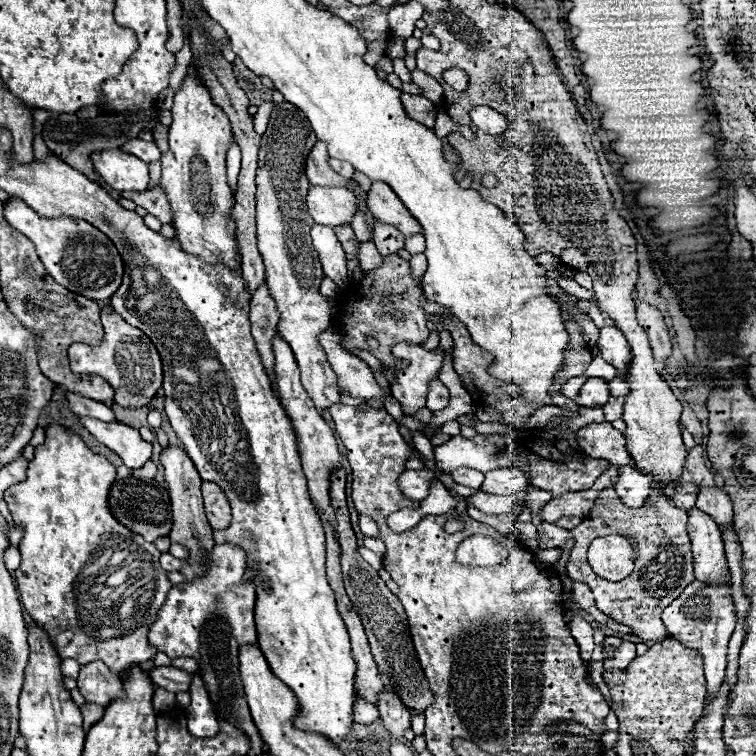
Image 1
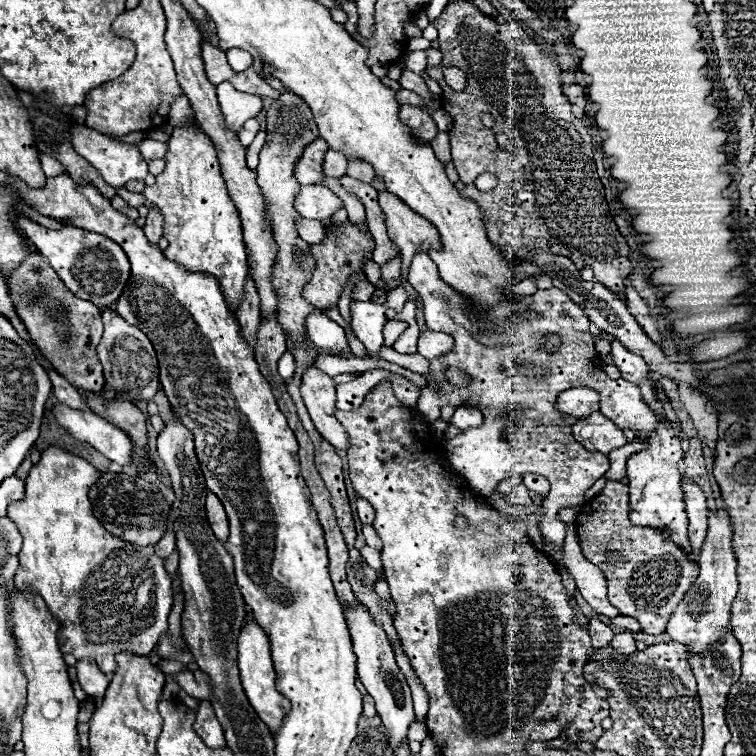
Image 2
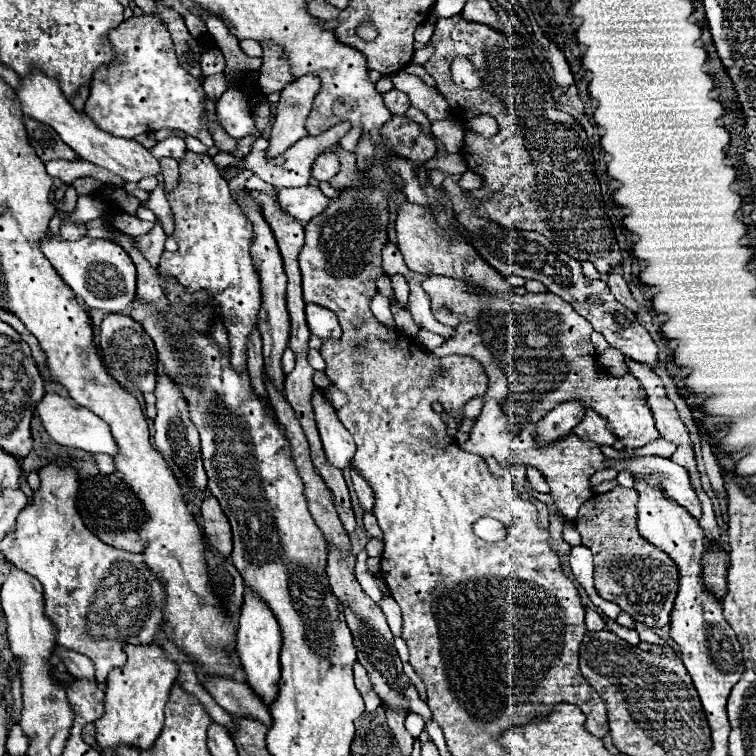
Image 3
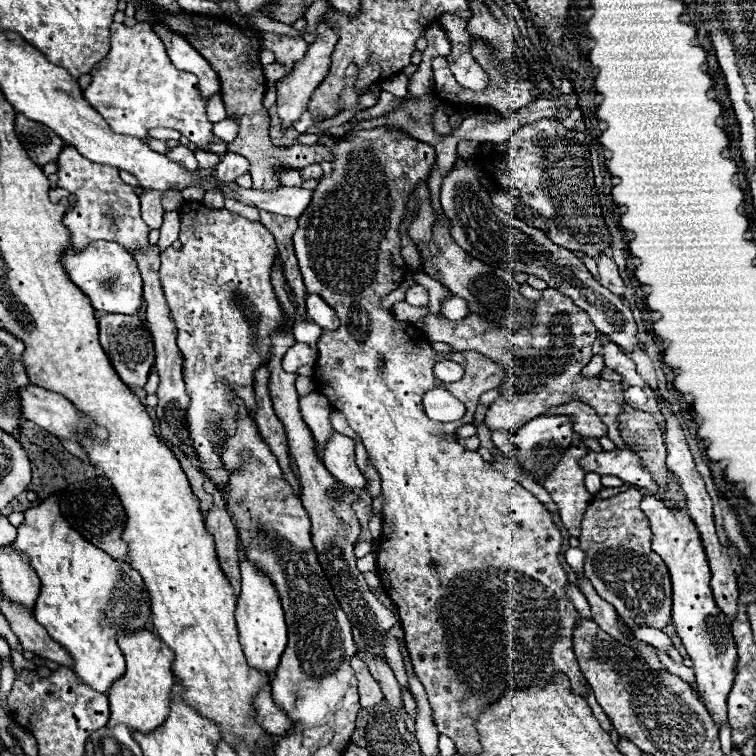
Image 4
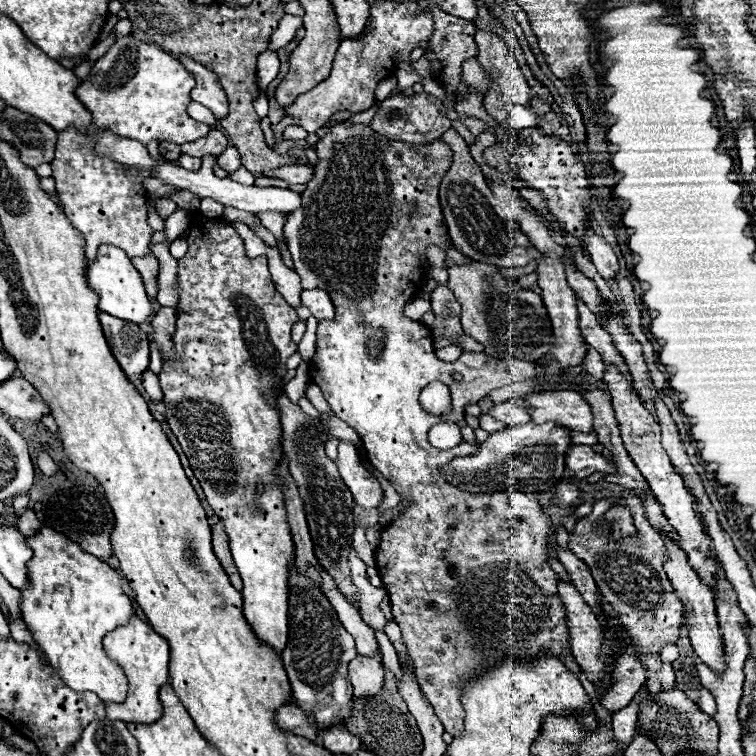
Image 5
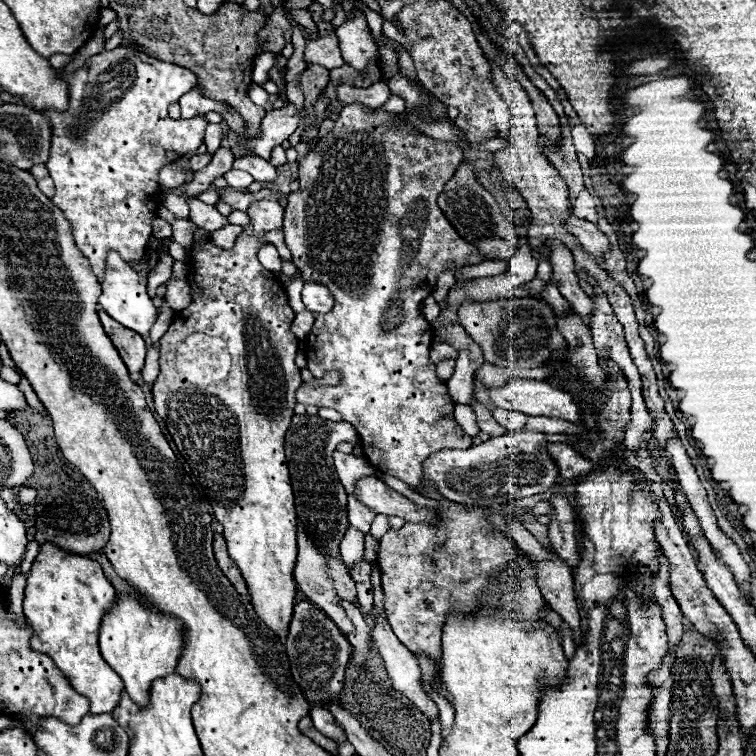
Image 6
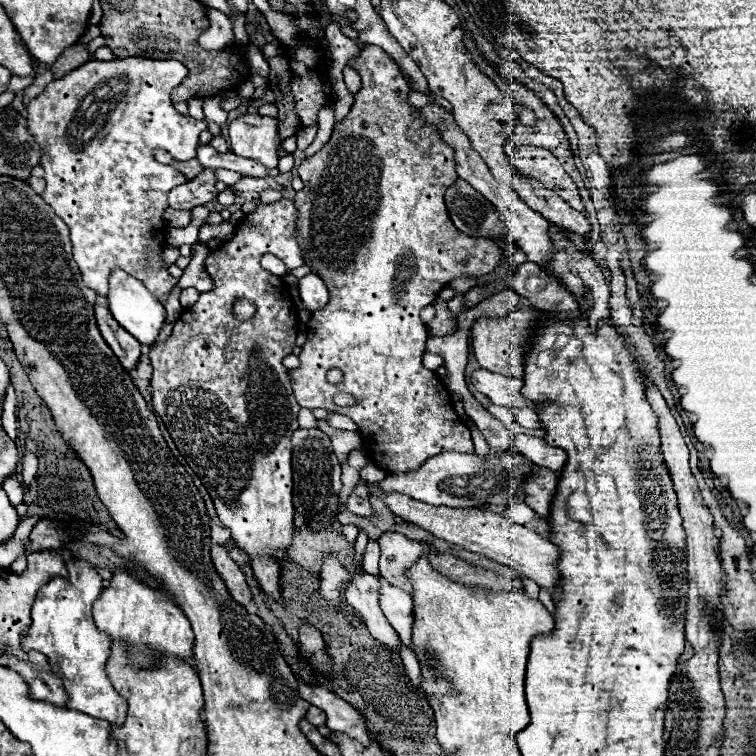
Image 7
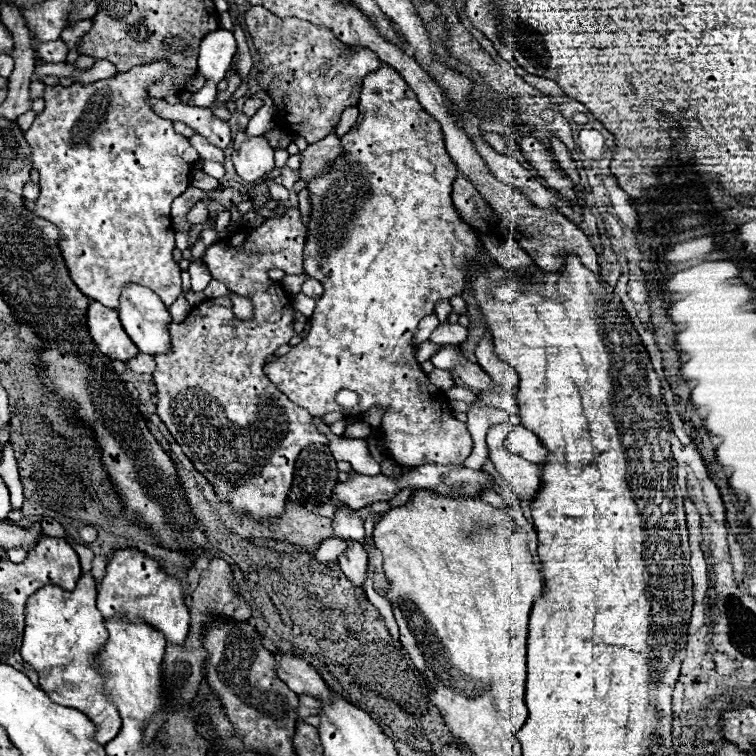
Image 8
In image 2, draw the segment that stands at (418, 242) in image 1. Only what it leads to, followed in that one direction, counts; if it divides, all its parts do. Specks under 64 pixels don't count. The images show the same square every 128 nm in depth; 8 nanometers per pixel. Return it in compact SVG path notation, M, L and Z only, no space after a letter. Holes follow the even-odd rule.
M416 254L416 258L412 260L410 272L408 272L408 282L418 290L418 294L424 300L424 314L426 314L428 328L438 330L438 332L446 332L454 338L454 348L450 352L430 360L432 386L424 388L420 392L418 408L446 406L450 402L450 390L458 390L458 394L464 396L464 402L470 402L470 406L482 408L482 414L484 414L484 422L480 426L458 434L458 438L454 438L446 444L446 454L450 456L450 462L458 464L456 470L462 472L464 476L468 476L472 488L478 494L490 496L494 492L494 488L502 480L506 480L510 474L532 472L532 474L546 476L552 484L552 492L550 492L550 496L546 496L542 506L576 508L586 502L586 496L584 496L586 490L608 472L610 462L608 462L606 454L588 452L584 446L580 446L580 442L576 442L572 438L572 430L570 430L572 418L562 418L562 414L558 410L554 410L554 402L556 402L558 394L568 388L592 386L600 394L600 406L606 406L606 408L612 408L612 412L614 410L618 412L618 414L616 412L608 414L610 418L620 416L622 424L624 422L634 424L636 434L644 434L644 438L648 434L652 434L654 424L656 424L656 416L648 408L648 404L642 400L640 388L636 388L632 382L626 382L624 378L610 380L602 372L600 360L594 360L598 354L594 350L594 342L590 336L590 320L562 290L556 290L556 288L538 290L532 296L518 296L518 300L504 296L504 298L500 298L500 302L492 310L482 312L478 320L472 320L470 318L470 308L472 308L470 298L464 298L460 292L450 290L450 286L444 284L444 280L440 278L436 264L426 254ZM552 334L560 338L560 348L556 354L548 354L544 350L544 338L548 338ZM446 366L464 368L472 376L470 386L466 386L466 388L450 386L444 380Z

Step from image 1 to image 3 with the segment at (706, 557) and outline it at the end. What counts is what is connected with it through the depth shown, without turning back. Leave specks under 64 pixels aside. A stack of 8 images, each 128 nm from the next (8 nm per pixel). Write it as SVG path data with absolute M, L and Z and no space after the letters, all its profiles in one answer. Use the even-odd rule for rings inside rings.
M632 456L624 460L606 458L606 462L606 468L614 468L618 472L626 470L636 480L652 482L652 486L658 486L668 500L674 500L684 506L694 518L702 516L702 506L696 498L694 488L690 486L688 472L676 462L662 456Z

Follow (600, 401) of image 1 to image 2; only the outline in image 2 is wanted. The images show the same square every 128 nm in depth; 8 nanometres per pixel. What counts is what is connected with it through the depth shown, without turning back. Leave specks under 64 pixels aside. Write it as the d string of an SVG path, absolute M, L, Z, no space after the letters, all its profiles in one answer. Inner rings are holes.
M586 386L570 388L558 396L556 410L574 418L584 418L592 410L598 410L598 402L600 402L600 396L596 390L586 388Z

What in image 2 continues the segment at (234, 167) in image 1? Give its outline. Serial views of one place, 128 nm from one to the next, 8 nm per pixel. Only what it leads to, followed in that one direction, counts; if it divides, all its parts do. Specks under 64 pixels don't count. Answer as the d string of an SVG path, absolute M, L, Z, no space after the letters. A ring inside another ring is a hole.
M222 82L218 86L218 102L232 132L238 132L248 118L254 118L262 110L260 96L242 94L230 82Z

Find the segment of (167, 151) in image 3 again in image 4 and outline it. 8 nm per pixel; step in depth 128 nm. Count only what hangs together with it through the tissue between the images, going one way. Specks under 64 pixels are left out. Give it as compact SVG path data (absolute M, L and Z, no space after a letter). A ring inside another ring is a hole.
M178 144L178 146L170 148L168 158L172 158L172 162L184 166L186 170L198 170L198 162L196 162L196 158L194 158L194 152L188 150L186 146L180 146L180 144Z

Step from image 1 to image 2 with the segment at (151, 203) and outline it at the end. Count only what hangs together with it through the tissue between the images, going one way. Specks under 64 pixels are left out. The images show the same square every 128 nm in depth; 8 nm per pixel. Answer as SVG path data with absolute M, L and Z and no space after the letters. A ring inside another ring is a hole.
M120 188L118 190L118 196L122 196L130 206L142 206L146 202L146 198L142 194L136 194L136 192L128 192L126 188ZM156 206L150 208L150 214L148 214L148 220L146 220L146 226L144 226L144 234L146 234L148 242L158 246L158 242L162 238L162 214Z

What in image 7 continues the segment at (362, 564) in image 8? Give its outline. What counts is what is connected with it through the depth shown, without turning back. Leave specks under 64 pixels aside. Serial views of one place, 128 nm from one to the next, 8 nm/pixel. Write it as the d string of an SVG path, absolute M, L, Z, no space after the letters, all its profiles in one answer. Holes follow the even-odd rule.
M360 570L358 574L350 572L344 598L360 614L362 622L376 640L384 642L392 650L398 650L398 634L378 606L378 588L380 584L372 574L364 570Z

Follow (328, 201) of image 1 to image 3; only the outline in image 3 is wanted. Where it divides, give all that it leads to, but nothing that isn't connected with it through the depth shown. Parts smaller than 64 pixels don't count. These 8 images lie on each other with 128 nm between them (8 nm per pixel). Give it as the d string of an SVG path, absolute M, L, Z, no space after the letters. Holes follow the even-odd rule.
M316 186L296 190L278 190L278 204L296 220L308 222L328 206L328 198Z

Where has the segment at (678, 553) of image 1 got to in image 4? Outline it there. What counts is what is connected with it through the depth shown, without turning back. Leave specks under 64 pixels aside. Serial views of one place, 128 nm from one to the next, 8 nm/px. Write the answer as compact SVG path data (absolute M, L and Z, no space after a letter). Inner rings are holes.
M628 488L606 500L588 504L582 518L578 548L586 552L584 574L592 580L600 598L610 602L628 628L650 626L664 630L672 624L672 586L662 558L652 552L648 518L640 510L642 494Z

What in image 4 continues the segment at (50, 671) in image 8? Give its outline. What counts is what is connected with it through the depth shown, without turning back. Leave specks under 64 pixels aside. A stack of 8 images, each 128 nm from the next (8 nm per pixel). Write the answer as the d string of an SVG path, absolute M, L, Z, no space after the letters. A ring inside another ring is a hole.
M56 496L26 510L24 516L26 522L18 528L14 548L30 556L32 568L42 582L34 616L48 630L52 640L70 654L74 674L96 692L106 694L124 674L124 656L114 636L122 630L144 628L150 618L150 600L144 582L126 562L110 558L72 530L60 514Z

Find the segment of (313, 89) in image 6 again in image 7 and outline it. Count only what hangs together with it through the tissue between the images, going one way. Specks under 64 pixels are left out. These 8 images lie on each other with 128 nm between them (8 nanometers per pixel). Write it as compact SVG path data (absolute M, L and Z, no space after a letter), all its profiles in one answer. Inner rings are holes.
M302 128L296 134L298 150L306 150L310 146L310 142L316 138L317 131L318 128Z

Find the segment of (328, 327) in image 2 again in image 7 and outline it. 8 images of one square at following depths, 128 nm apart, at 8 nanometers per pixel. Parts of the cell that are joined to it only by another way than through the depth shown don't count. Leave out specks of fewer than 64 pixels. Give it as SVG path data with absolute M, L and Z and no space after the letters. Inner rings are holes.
M308 274L308 278L300 278L298 290L300 290L302 302L312 312L318 308L324 308L328 304L328 288L322 282L322 278L316 274Z

